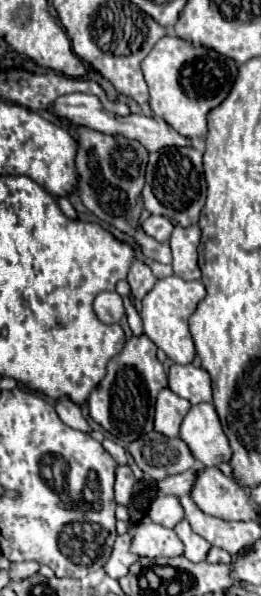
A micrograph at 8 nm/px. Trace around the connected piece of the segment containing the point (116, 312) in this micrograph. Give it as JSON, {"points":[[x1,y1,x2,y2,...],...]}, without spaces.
{"points":[[116,291,100,293,94,299,94,311,104,323,118,323,124,317,124,303]]}

